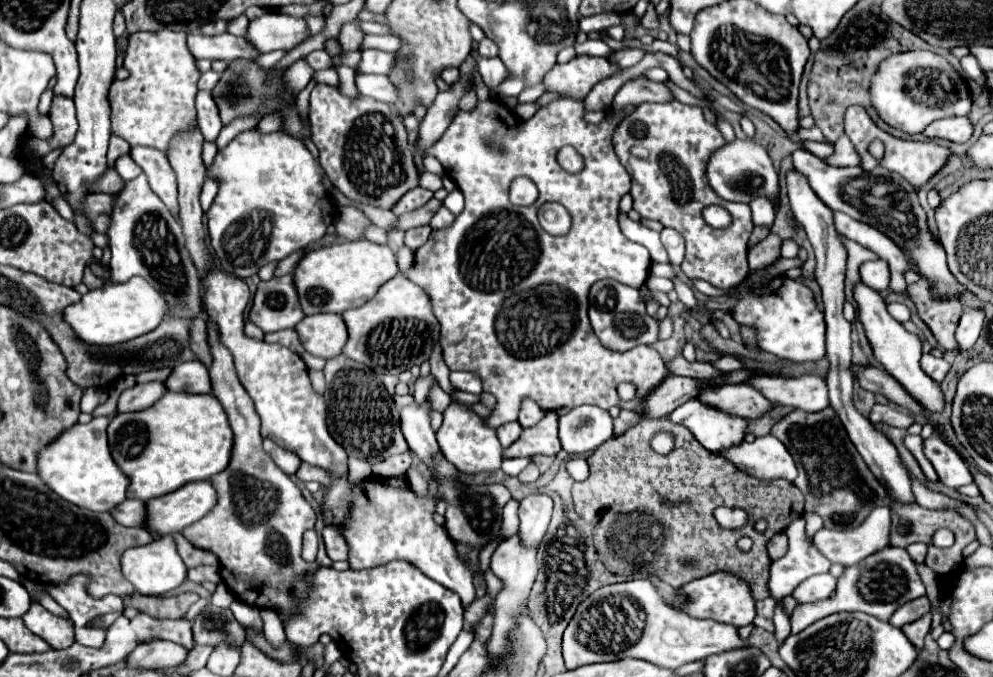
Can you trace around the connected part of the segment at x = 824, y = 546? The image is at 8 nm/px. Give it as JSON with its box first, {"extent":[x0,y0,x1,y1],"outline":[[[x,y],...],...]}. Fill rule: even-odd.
{"extent":[812,508,890,566],"outline":[[[874,508],[870,516],[854,530],[818,530],[812,544],[832,564],[854,566],[872,552],[888,546],[890,508]]]}

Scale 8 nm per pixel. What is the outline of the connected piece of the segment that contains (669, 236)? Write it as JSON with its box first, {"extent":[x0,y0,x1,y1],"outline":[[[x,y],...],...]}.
{"extent":[662,228,684,266],"outline":[[[664,228],[662,230],[662,244],[664,244],[664,248],[670,256],[670,264],[678,266],[684,258],[684,240],[682,240],[682,236],[678,232],[670,230],[670,228]]]}

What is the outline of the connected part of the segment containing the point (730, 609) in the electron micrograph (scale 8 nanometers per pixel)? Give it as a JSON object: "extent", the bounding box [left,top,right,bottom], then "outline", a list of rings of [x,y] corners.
{"extent":[670,572,756,628],"outline":[[[714,572],[710,576],[692,580],[690,584],[684,584],[682,588],[676,588],[676,596],[670,600],[670,604],[674,604],[674,608],[686,612],[688,616],[712,618],[722,624],[732,624],[736,628],[750,624],[756,616],[754,598],[750,596],[748,584],[728,572]]]}

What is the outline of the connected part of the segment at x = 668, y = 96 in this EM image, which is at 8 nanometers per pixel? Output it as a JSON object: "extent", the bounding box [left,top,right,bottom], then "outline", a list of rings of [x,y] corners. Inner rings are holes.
{"extent":[608,78,674,116],"outline":[[[638,78],[638,80],[630,80],[626,82],[618,92],[616,92],[616,100],[612,102],[608,116],[618,116],[622,112],[622,108],[630,106],[630,104],[640,104],[640,102],[670,102],[674,100],[674,94],[670,92],[668,86],[646,80],[646,78]]]}

